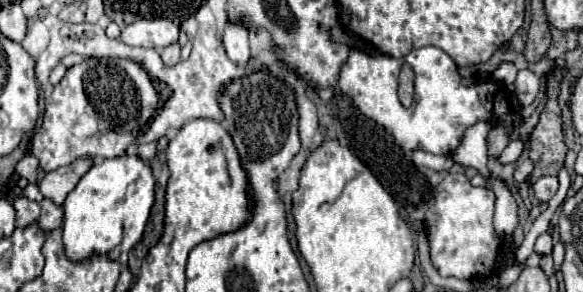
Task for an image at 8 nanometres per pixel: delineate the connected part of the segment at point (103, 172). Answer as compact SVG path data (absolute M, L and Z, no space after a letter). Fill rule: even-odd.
M137 154L95 162L63 202L63 244L67 256L85 260L93 254L105 254L111 260L119 260L123 252L129 252L141 240L153 204L155 178L149 162Z

